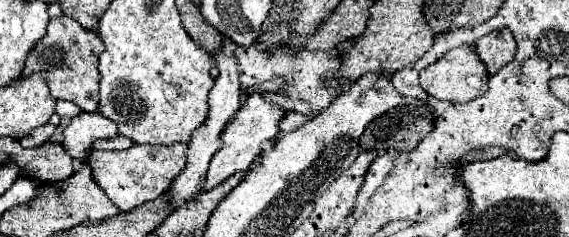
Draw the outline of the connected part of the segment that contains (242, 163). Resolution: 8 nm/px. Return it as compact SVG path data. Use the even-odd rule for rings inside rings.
M254 92L250 94L244 104L240 106L240 110L234 114L234 118L224 126L220 140L222 140L222 148L212 156L210 160L210 168L208 168L208 176L206 176L206 184L204 190L210 190L214 186L218 186L220 182L224 182L226 178L230 178L232 174L250 168L250 164L262 154L262 146L264 142L270 142L276 138L278 134L278 122L284 118L286 110L274 102L268 102L262 92Z

